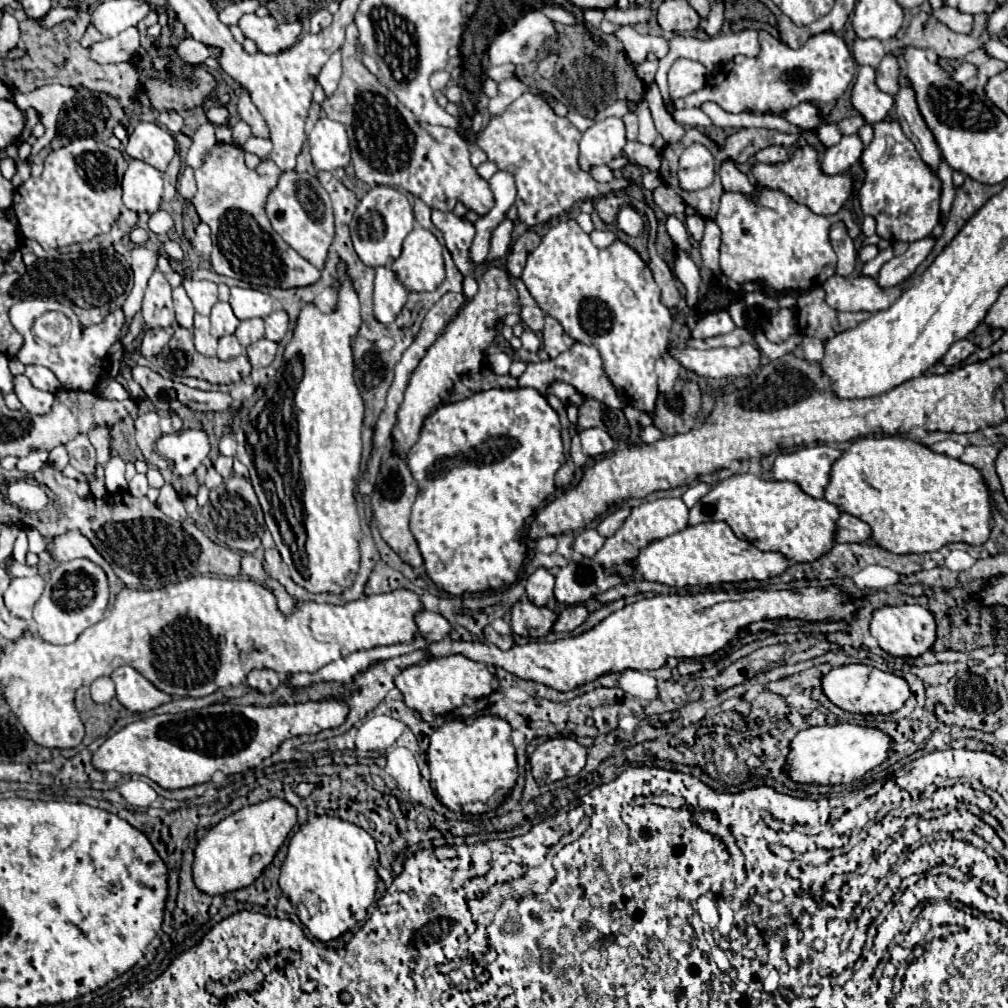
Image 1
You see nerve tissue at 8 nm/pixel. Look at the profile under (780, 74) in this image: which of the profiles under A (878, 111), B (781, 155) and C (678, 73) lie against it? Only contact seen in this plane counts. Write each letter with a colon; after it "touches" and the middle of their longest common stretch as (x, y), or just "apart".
A: touches (855, 74)
B: apart
C: touches (688, 95)

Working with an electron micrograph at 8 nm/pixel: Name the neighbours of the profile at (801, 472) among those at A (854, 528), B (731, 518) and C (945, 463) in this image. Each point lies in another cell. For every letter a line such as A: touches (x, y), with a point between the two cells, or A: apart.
A: apart
B: touches (799, 487)
C: touches (829, 474)

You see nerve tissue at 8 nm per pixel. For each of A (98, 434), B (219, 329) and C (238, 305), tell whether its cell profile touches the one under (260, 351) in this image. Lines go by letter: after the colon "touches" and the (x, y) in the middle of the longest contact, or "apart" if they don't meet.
A: apart
B: apart
C: apart

